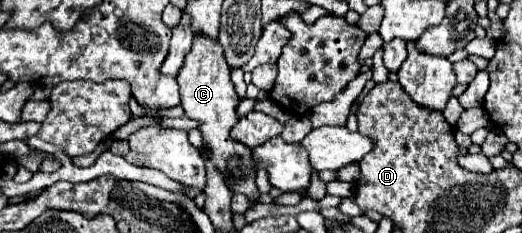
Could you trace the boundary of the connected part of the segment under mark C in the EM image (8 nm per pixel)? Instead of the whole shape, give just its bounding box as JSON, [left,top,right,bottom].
[178,35,260,203]

